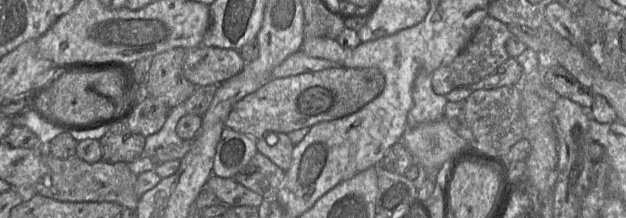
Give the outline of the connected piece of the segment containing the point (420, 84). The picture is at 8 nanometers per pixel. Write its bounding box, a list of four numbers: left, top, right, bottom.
[407,71,448,128]

